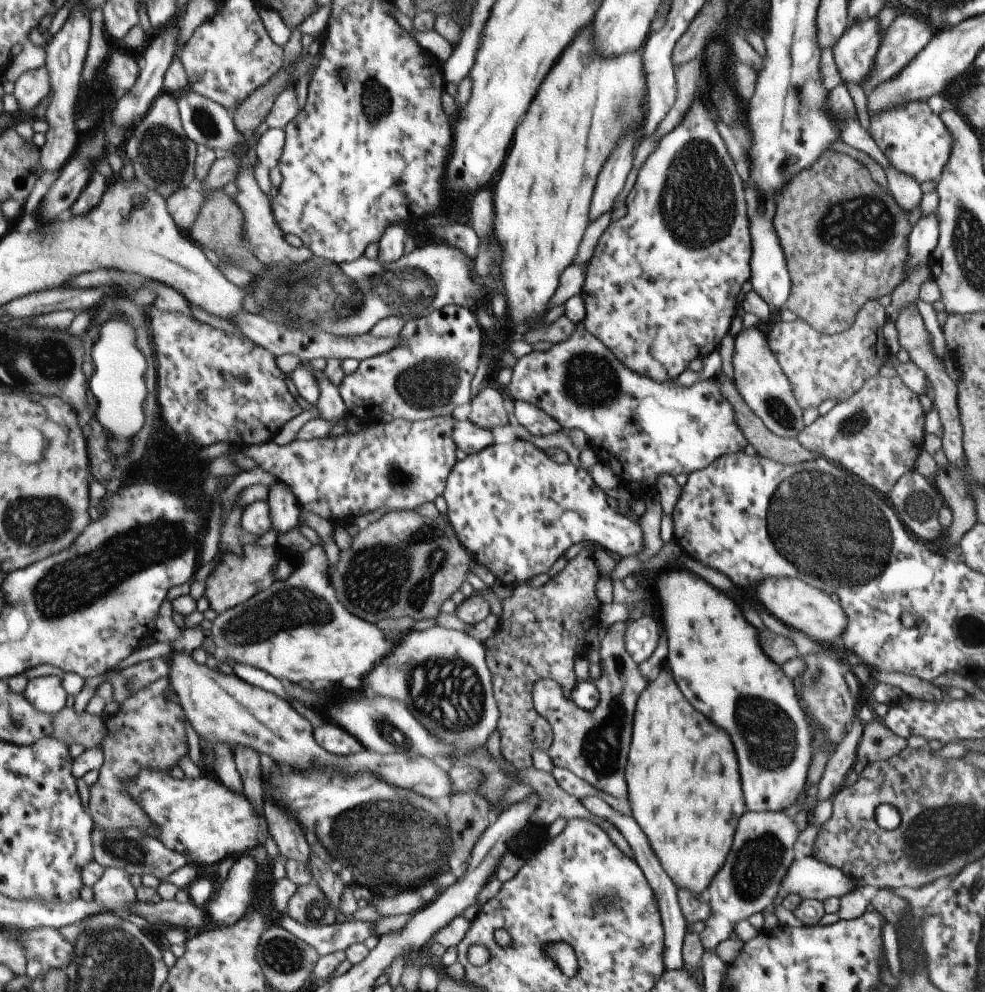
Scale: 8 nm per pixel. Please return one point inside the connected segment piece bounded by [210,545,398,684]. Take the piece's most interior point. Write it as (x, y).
(295, 629)

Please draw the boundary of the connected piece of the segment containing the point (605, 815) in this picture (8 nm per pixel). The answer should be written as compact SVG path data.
M584 796L578 800L593 816L593 819L607 820L625 839L625 842L631 847L633 856L632 858L639 865L649 888L653 891L653 896L657 901L657 906L660 914L660 921L664 930L664 970L678 969L684 966L682 959L682 944L683 937L686 933L687 924L684 921L683 915L680 911L680 906L676 897L676 886L673 881L664 873L661 863L658 862L657 857L653 854L651 847L649 846L646 836L643 831L638 827L638 824L634 821L634 818L629 816L623 816L618 814L602 799L597 796Z

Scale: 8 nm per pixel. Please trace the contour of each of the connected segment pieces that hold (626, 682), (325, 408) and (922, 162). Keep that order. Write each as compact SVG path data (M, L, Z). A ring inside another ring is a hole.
M637 571L631 574L636 581L634 590L627 590L621 581L612 582L611 600L627 607L628 615L624 621L608 625L600 638L598 648L600 676L589 682L598 692L597 706L590 711L577 708L571 699L562 696L562 688L553 679L538 680L531 691L535 712L544 718L552 730L552 741L546 750L551 762L557 768L565 768L591 784L595 790L605 792L613 798L627 801L627 787L624 775L628 746L630 745L632 718L639 693L645 688L647 679L639 674L638 664L633 662L624 647L624 634L628 625L639 620L647 610L642 601L651 593L649 575Z
M299 362L311 373L315 384L319 389L316 407L318 408L319 417L329 421L332 425L339 420L346 420L348 414L346 406L340 397L338 387L329 382L329 379L323 374L322 370L313 369L308 362Z
M925 99L893 105L878 113L868 112L866 133L886 162L902 175L910 176L918 185L925 180L935 182L948 159L952 137L938 115L929 110Z

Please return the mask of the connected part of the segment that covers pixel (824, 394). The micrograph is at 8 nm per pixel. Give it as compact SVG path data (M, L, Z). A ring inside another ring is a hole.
M871 299L857 311L853 324L848 329L833 336L814 331L799 317L791 322L779 321L771 326L767 337L769 348L787 377L793 396L802 412L807 408L817 408L819 403L827 398L837 398L837 402L847 400L861 388L864 381L873 378L879 372L879 368L888 363L889 354L882 343L882 326L887 320L885 315L884 307L877 299Z

